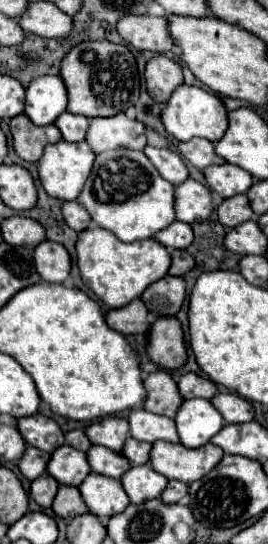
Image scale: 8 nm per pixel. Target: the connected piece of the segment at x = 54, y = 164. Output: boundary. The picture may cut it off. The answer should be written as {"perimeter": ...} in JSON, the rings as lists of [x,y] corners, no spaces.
{"perimeter":[[[58,141],[46,145],[38,161],[38,177],[50,197],[60,201],[74,201],[92,169],[94,153],[88,143]]]}

